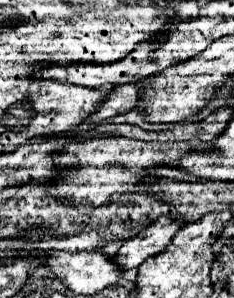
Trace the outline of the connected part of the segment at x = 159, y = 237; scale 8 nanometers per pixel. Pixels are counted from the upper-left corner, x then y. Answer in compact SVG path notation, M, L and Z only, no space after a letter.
M158 218L158 222L152 222L150 226L146 226L142 234L128 238L122 244L122 248L116 254L116 262L126 270L138 268L146 258L166 250L172 236L180 228L182 226L178 226L178 222L170 222L170 218Z

